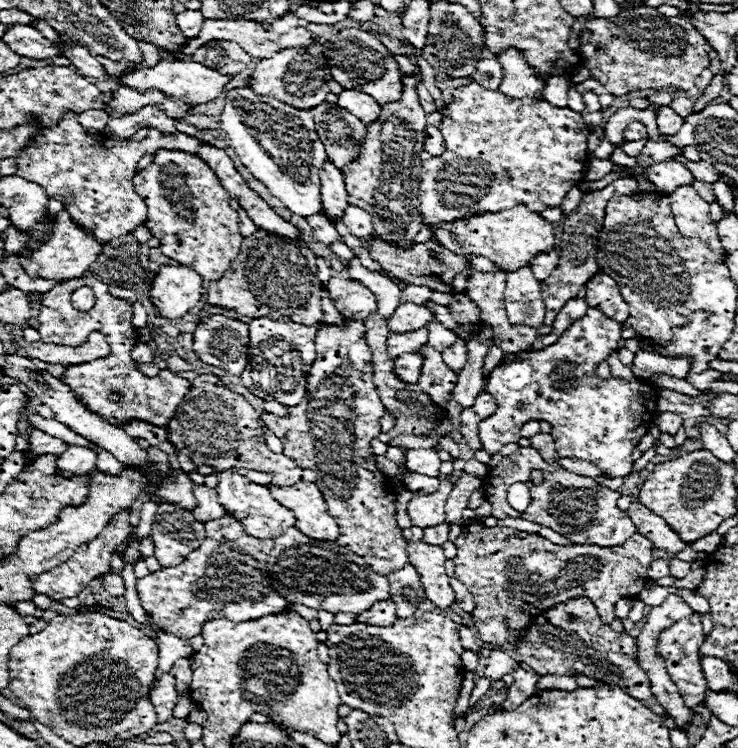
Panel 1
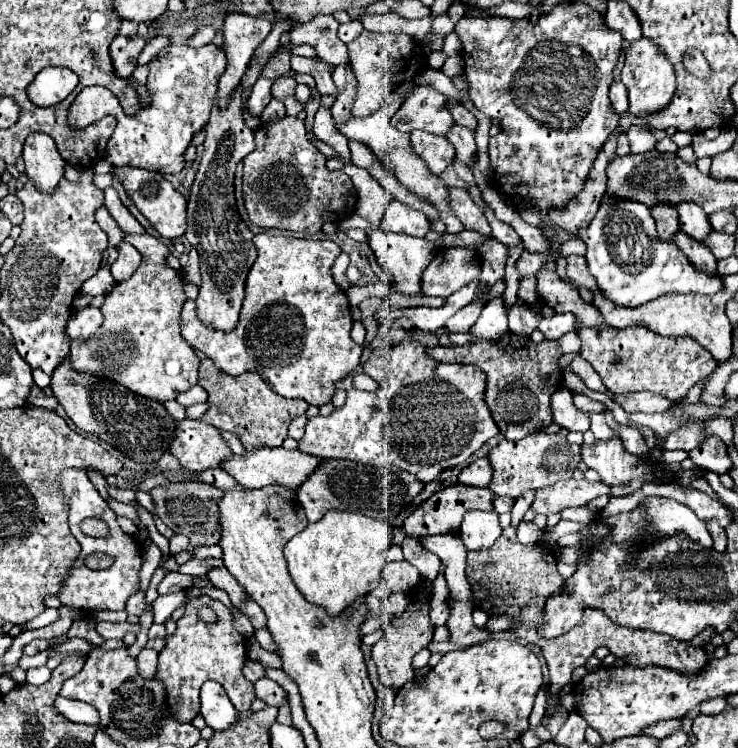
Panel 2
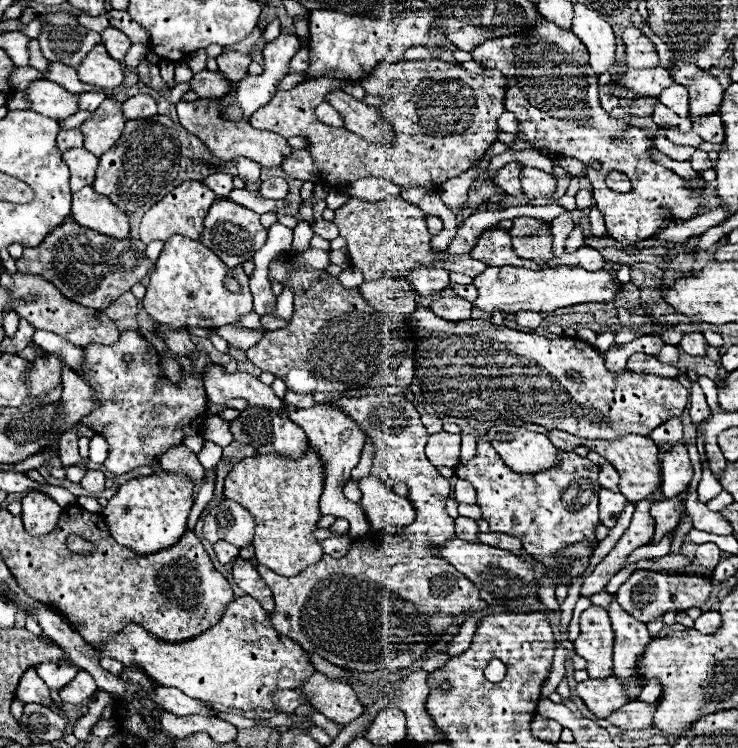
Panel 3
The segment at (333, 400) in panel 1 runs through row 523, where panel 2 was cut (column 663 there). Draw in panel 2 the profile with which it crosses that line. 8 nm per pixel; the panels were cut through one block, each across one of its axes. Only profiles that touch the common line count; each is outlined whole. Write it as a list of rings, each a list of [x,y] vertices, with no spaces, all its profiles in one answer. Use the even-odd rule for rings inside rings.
[[[628,326],[628,328],[582,328],[578,330],[582,340],[580,356],[592,364],[600,374],[604,386],[614,394],[632,394],[640,390],[662,394],[664,398],[676,402],[702,378],[706,378],[712,368],[716,368],[714,356],[692,338],[672,338],[660,336],[648,326]]]

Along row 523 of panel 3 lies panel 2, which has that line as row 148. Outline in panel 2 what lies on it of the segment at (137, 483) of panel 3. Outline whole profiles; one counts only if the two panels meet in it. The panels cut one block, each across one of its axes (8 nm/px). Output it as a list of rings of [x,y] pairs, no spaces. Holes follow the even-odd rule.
[[[184,18],[176,24],[170,46],[166,46],[166,54],[158,54],[148,62],[148,94],[150,102],[146,102],[140,112],[132,116],[122,116],[116,124],[114,134],[108,140],[106,152],[112,166],[142,166],[146,170],[176,174],[184,168],[184,152],[192,142],[192,136],[204,128],[212,108],[212,96],[218,90],[218,78],[226,68],[226,54],[214,42],[192,48],[188,40],[196,34],[198,20]]]

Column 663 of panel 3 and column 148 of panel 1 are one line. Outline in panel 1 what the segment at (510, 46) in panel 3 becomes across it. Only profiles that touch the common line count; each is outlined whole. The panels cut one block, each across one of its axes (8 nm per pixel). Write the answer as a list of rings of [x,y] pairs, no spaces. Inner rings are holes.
[[[158,150],[154,154],[154,162],[140,170],[134,176],[134,190],[148,206],[148,220],[144,226],[150,230],[154,238],[160,240],[160,252],[188,268],[194,268],[204,280],[218,280],[226,270],[228,264],[236,258],[242,244],[242,234],[238,228],[238,212],[230,208],[230,196],[222,188],[218,176],[212,168],[198,158],[196,154],[180,152],[180,150]]]

